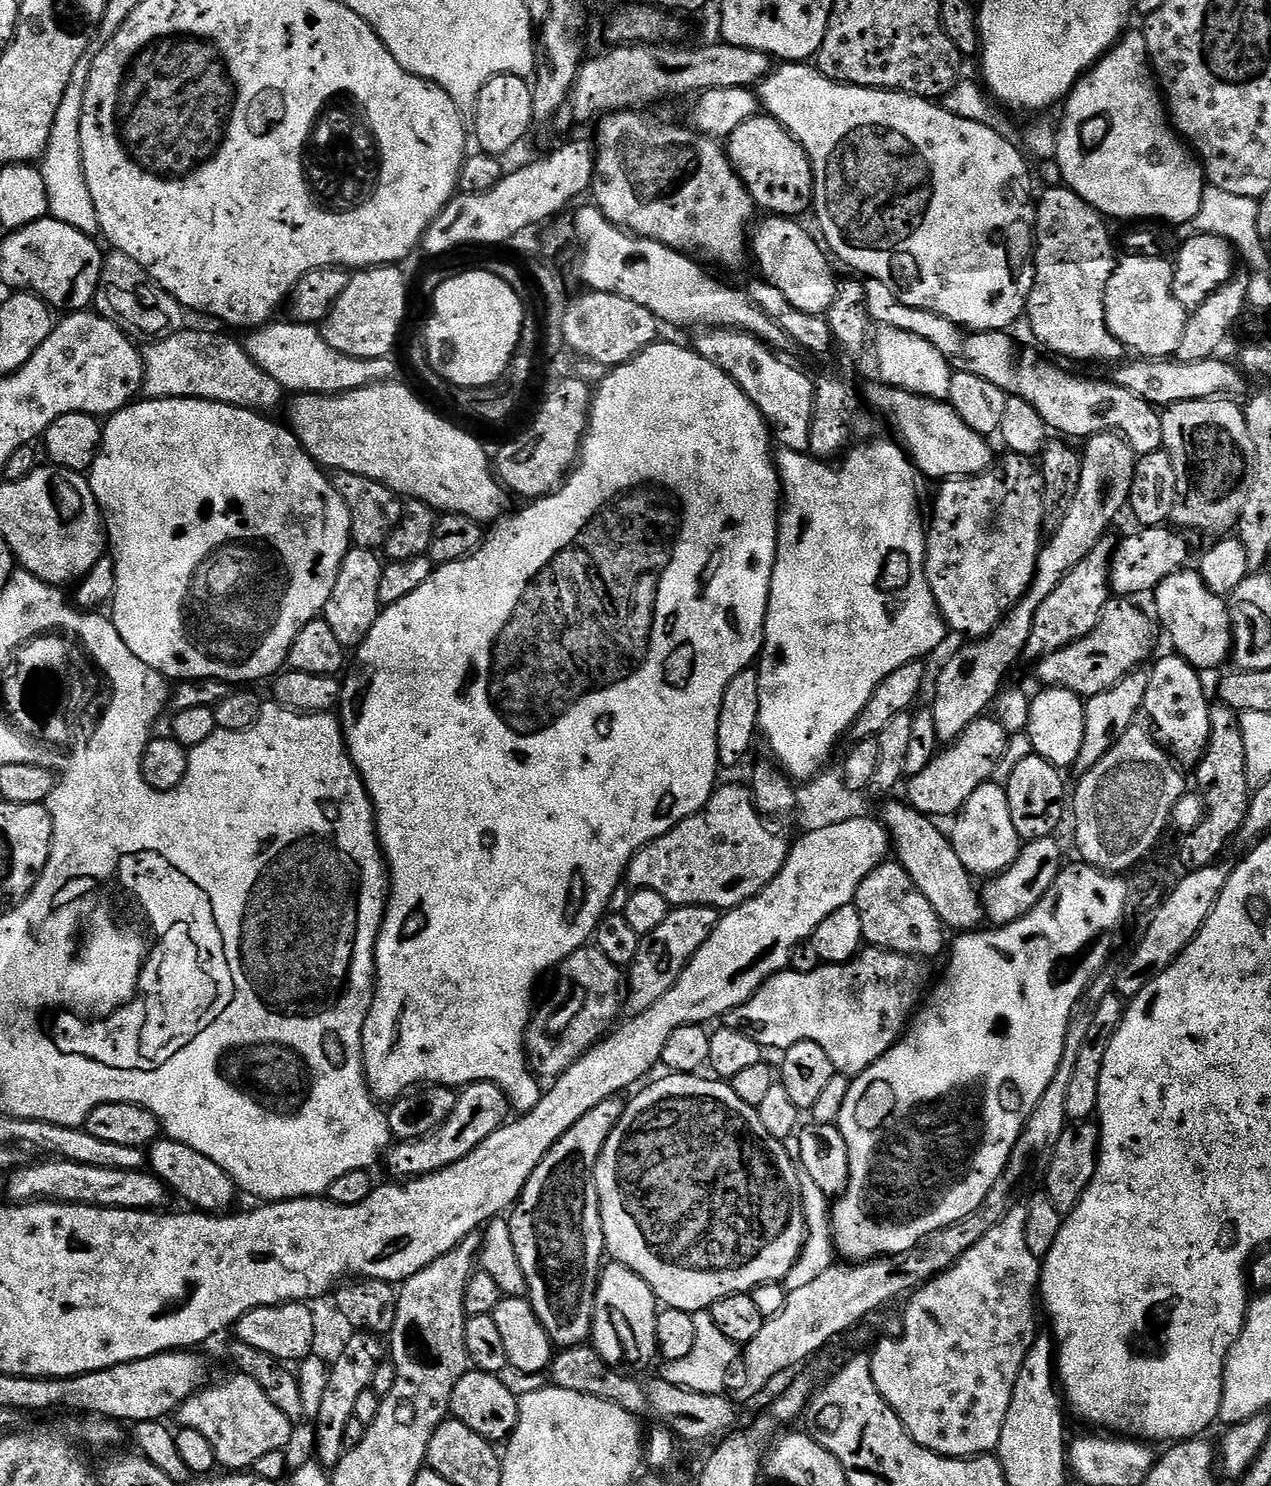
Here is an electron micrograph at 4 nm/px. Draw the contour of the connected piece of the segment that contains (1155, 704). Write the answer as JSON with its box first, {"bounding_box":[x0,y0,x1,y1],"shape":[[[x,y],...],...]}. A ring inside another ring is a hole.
{"bounding_box":[1142,654,1212,770],"shape":[[[1169,654],[1158,660],[1151,665],[1148,672],[1142,712],[1145,717],[1148,715],[1152,719],[1151,727],[1154,729],[1156,743],[1167,751],[1177,765],[1192,770],[1208,749],[1212,704],[1204,693],[1204,684],[1200,681],[1201,673],[1193,664],[1175,654]]]}

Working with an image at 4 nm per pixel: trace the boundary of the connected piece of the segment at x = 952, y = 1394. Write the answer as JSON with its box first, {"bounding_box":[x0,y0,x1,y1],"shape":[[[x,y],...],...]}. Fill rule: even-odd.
{"bounding_box":[870,1203,1042,1458],"shape":[[[1013,1203],[1009,1207],[1006,1215],[999,1220],[994,1226],[994,1230],[990,1230],[986,1233],[986,1238],[981,1238],[978,1242],[974,1242],[974,1246],[970,1246],[970,1250],[966,1250],[966,1254],[962,1254],[962,1258],[958,1258],[958,1262],[953,1264],[951,1268],[948,1268],[940,1275],[934,1277],[928,1281],[927,1284],[923,1284],[922,1287],[915,1289],[907,1297],[904,1310],[902,1309],[902,1317],[904,1319],[905,1330],[900,1338],[881,1339],[881,1344],[877,1346],[873,1352],[870,1352],[870,1359],[872,1361],[872,1373],[874,1374],[874,1386],[878,1386],[878,1394],[882,1394],[882,1398],[889,1404],[894,1410],[894,1414],[898,1414],[898,1418],[906,1426],[906,1430],[914,1438],[914,1442],[918,1442],[926,1450],[936,1452],[939,1456],[958,1456],[961,1458],[971,1458],[973,1456],[987,1456],[995,1453],[998,1442],[1002,1438],[1002,1422],[1006,1422],[1006,1410],[1010,1410],[1010,1398],[1014,1395],[1014,1382],[1018,1382],[1018,1370],[1022,1370],[1022,1362],[1026,1362],[1026,1354],[1030,1350],[1030,1346],[1036,1341],[1038,1335],[1038,1329],[1036,1329],[1036,1308],[1038,1312],[1038,1289],[1040,1286],[1040,1269],[1042,1267],[1041,1257],[1030,1254],[1030,1246],[1026,1246],[1026,1207],[1023,1203]]]}

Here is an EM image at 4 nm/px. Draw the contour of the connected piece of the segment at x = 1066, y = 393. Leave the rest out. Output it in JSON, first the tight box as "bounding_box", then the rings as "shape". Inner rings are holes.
{"bounding_box":[863,279,1163,457],"shape":[[[865,279],[863,283],[868,319],[873,325],[880,324],[876,326],[881,329],[893,328],[906,334],[914,334],[930,342],[930,346],[934,346],[938,354],[945,356],[955,371],[978,374],[978,378],[994,382],[998,390],[1009,396],[1017,396],[1030,402],[1030,406],[1034,406],[1034,410],[1042,414],[1042,422],[1046,422],[1053,433],[1064,438],[1087,438],[1103,432],[1115,432],[1124,437],[1125,442],[1136,451],[1137,457],[1163,449],[1161,413],[1153,404],[1138,398],[1138,394],[1130,394],[1130,390],[1122,390],[1122,386],[1111,379],[1087,380],[1084,376],[1075,376],[1074,373],[1051,364],[1056,363],[1051,359],[1043,360],[1035,347],[1023,352],[1008,337],[1007,331],[970,332],[930,310],[906,306],[897,298],[894,290],[890,290],[890,286],[869,279]]]}

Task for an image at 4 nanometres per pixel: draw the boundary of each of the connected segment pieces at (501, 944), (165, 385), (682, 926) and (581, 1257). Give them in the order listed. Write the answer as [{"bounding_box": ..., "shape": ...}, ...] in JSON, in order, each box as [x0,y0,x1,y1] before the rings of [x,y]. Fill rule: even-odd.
[{"bounding_box":[338,344,782,1114],"shape":[[[652,344],[645,352],[639,352],[630,362],[619,364],[605,376],[608,377],[601,382],[600,389],[595,389],[592,398],[588,430],[580,443],[578,463],[568,473],[559,489],[550,496],[531,501],[521,512],[516,512],[513,516],[505,515],[495,521],[479,550],[465,560],[439,565],[430,574],[430,578],[426,578],[426,582],[422,582],[422,586],[414,590],[414,594],[406,594],[402,602],[387,605],[374,622],[370,634],[366,634],[359,648],[355,649],[356,665],[353,666],[352,673],[350,668],[342,680],[338,719],[344,730],[344,741],[350,758],[366,786],[368,797],[372,799],[373,808],[376,809],[376,836],[380,839],[380,850],[384,854],[390,881],[390,891],[384,906],[384,920],[380,924],[380,933],[376,939],[376,983],[372,993],[372,1005],[366,1014],[362,1030],[364,1077],[368,1080],[368,1091],[371,1092],[372,1099],[377,1102],[399,1100],[405,1092],[417,1086],[443,1084],[446,1088],[460,1090],[470,1084],[487,1082],[497,1084],[508,1095],[508,1103],[515,1111],[517,1108],[517,1113],[523,1114],[538,1106],[542,1095],[541,1081],[530,1071],[530,1060],[526,1055],[528,1021],[532,1019],[534,1011],[532,995],[536,992],[536,983],[539,982],[540,976],[546,975],[548,971],[549,975],[565,958],[585,947],[595,937],[596,928],[609,911],[608,903],[611,902],[616,887],[625,879],[628,863],[635,858],[636,853],[648,844],[653,844],[674,826],[681,824],[690,814],[706,806],[706,802],[718,787],[716,768],[721,767],[718,758],[718,714],[722,710],[726,686],[730,686],[732,679],[743,668],[753,667],[754,661],[760,655],[760,649],[764,647],[764,623],[770,582],[776,565],[776,535],[780,529],[782,489],[780,473],[776,470],[774,459],[774,440],[763,414],[727,374],[718,370],[718,366],[714,366],[714,362],[706,362],[706,358],[699,356],[691,347],[683,348],[680,344]]]},{"bounding_box":[142,331,285,414],"shape":[[[188,331],[172,332],[170,338],[143,345],[142,392],[147,399],[213,400],[219,404],[233,404],[236,408],[259,409],[264,414],[285,403],[284,388],[253,362],[239,339],[231,340],[216,332]]]},{"bounding_box":[622,906,721,1016],"shape":[[[706,906],[673,907],[668,913],[666,922],[658,926],[658,930],[650,930],[650,934],[640,937],[640,945],[632,963],[626,968],[626,995],[622,1000],[622,1008],[628,1016],[642,1014],[642,1010],[650,1010],[674,982],[682,974],[682,970],[698,954],[702,942],[710,938],[714,926],[721,918],[715,908]]]},{"bounding_box":[508,1098,624,1349],"shape":[[[613,1098],[594,1106],[590,1114],[582,1114],[582,1118],[578,1118],[578,1122],[570,1126],[570,1130],[566,1130],[566,1134],[562,1134],[558,1143],[548,1151],[546,1158],[542,1158],[534,1174],[530,1174],[523,1194],[510,1212],[508,1225],[510,1234],[514,1234],[514,1251],[518,1253],[522,1274],[526,1274],[526,1299],[534,1306],[534,1314],[538,1314],[546,1334],[550,1334],[557,1349],[583,1344],[592,1334],[596,1287],[606,1260],[604,1227],[596,1189],[596,1163],[600,1161],[600,1151],[604,1149],[604,1143],[622,1118],[624,1106],[623,1099]]]}]

